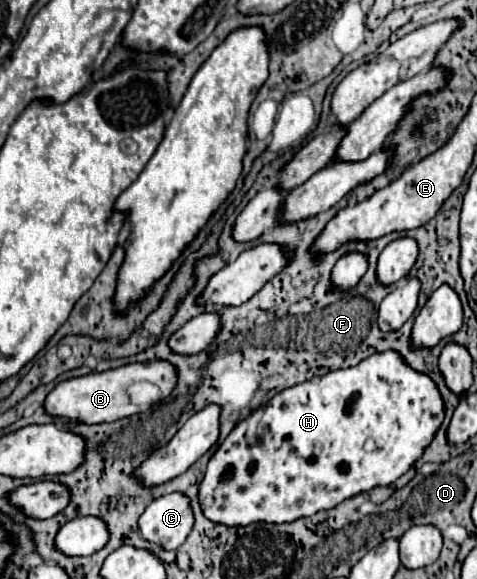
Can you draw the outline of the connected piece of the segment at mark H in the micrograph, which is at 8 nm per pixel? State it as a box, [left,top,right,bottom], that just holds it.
[200,349,444,525]

